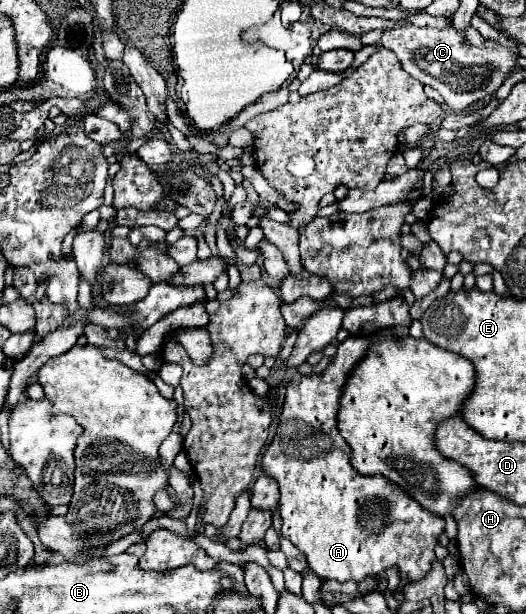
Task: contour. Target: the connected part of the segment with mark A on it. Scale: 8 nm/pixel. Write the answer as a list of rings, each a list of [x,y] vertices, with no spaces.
[[[349,337],[347,341],[339,343],[335,357],[321,375],[295,373],[289,379],[277,433],[261,459],[261,467],[277,481],[281,489],[281,535],[289,539],[301,553],[305,553],[309,567],[319,577],[337,579],[339,583],[359,583],[367,575],[379,575],[387,567],[399,567],[403,581],[419,581],[435,561],[433,547],[437,545],[437,535],[443,533],[445,521],[425,511],[393,481],[385,477],[363,477],[357,473],[349,463],[349,445],[345,439],[341,439],[337,429],[337,411],[343,385],[349,377],[349,371],[365,355],[371,339],[373,337]]]

